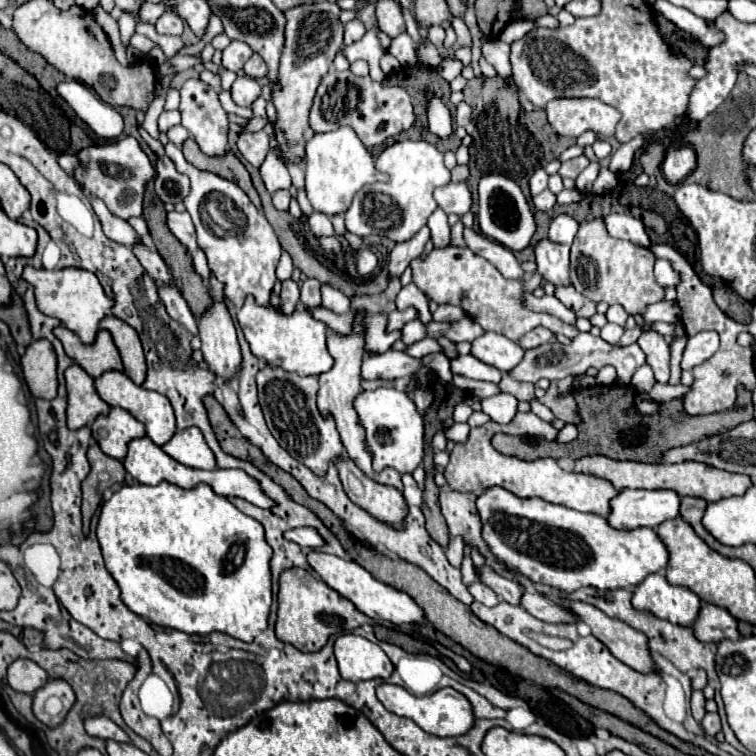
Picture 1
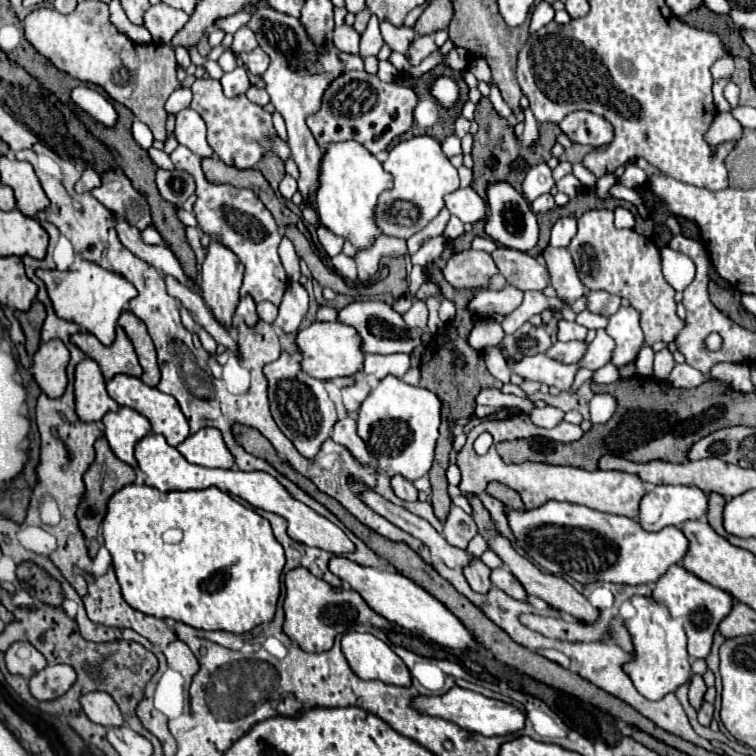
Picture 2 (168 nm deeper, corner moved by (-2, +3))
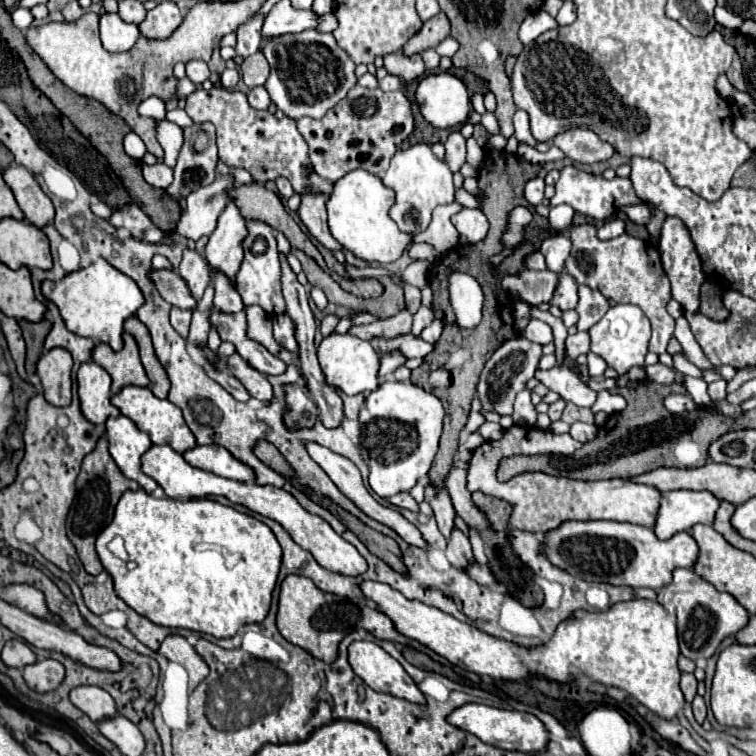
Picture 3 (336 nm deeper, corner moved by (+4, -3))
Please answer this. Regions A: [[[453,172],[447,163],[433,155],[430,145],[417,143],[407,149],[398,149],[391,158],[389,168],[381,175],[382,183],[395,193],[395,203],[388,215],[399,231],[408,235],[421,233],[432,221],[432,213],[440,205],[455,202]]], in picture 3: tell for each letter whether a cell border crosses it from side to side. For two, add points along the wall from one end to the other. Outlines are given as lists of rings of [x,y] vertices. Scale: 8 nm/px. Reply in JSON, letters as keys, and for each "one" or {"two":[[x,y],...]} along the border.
{"A":"one"}

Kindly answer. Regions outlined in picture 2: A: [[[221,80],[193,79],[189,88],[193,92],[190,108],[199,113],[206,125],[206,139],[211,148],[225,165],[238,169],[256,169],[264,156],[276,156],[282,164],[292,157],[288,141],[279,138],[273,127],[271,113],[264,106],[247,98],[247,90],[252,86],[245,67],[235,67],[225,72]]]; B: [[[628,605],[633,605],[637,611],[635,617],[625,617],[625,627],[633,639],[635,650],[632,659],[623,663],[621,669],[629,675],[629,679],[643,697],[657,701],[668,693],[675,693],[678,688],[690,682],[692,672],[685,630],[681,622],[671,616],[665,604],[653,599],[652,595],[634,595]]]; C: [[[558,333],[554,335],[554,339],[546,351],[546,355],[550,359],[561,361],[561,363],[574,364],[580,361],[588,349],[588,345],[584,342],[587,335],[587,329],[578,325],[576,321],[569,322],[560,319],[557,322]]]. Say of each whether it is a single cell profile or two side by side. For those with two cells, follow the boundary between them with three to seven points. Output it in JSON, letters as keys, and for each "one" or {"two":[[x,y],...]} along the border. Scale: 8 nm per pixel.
{"A":{"two":[[220,80],[222,90],[227,96],[235,96],[238,93],[245,94]]},"B":"one","C":{"two":[[555,340],[569,340],[583,341]]}}

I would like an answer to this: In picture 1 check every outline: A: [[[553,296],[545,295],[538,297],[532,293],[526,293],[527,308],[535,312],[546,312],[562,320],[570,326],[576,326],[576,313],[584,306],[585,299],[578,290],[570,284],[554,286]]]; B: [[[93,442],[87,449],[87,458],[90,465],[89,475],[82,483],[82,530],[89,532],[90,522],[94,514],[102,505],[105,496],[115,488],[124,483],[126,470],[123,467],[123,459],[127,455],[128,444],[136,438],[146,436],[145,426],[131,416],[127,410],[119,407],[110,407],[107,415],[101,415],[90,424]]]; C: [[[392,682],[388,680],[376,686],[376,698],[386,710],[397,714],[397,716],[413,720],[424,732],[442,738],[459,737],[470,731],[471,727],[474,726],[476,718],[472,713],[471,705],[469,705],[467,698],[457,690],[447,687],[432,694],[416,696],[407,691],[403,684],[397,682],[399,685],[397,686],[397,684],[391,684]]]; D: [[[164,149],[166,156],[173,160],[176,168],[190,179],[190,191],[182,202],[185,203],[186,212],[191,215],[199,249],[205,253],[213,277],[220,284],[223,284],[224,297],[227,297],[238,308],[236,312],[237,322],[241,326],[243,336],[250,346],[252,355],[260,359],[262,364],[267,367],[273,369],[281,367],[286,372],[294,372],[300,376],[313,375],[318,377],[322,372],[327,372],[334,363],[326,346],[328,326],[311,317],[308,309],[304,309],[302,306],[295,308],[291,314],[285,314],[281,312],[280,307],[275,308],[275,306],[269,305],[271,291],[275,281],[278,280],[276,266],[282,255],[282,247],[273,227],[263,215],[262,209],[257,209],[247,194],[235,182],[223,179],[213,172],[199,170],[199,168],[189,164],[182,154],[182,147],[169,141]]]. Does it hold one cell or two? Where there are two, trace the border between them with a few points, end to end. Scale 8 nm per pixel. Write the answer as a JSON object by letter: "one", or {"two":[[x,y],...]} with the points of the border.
{"A":{"two":[[554,294],[556,299],[574,312]]},"B":{"two":[[93,442],[102,451],[121,461]]},"C":"one","D":{"two":[[268,305],[259,304],[249,296],[239,309]]}}

